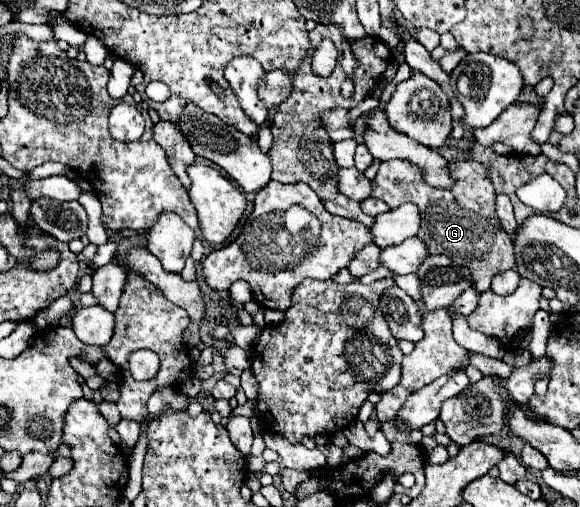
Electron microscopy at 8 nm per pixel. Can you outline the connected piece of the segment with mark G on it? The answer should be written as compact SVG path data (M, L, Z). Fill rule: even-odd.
M401 159L383 161L373 179L373 197L385 201L389 207L399 207L405 201L415 203L421 213L417 237L427 243L431 253L443 253L455 259L455 263L467 265L471 269L473 287L477 291L487 291L493 275L515 269L513 241L495 215L495 191L485 167L475 161L451 161L451 173L457 183L451 189L435 189L421 179L415 165Z

